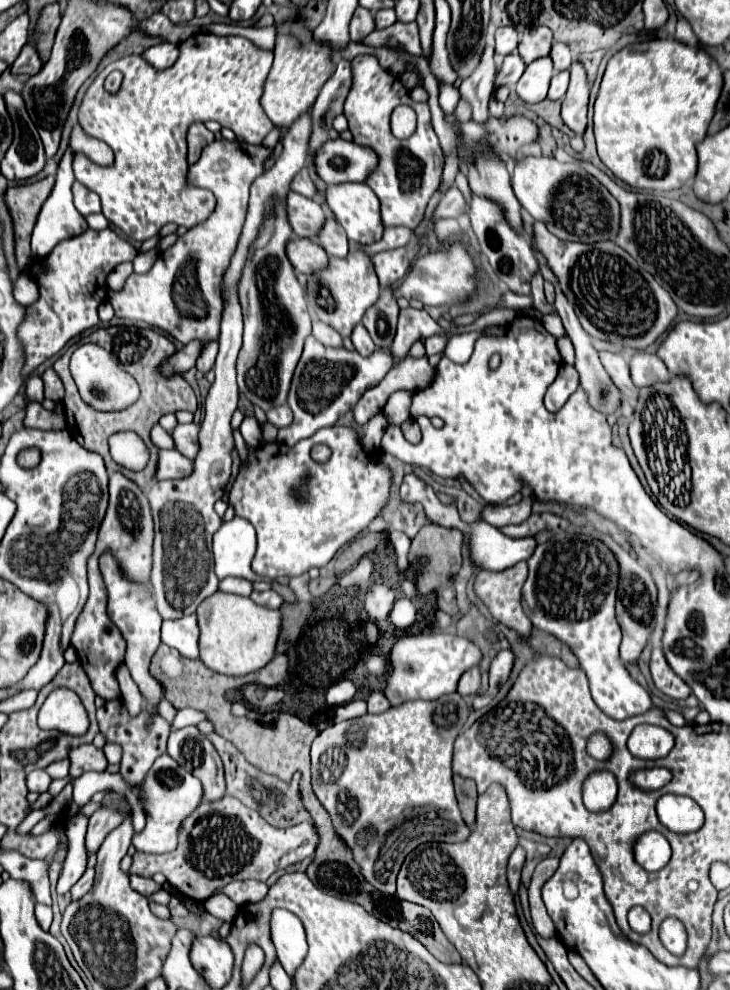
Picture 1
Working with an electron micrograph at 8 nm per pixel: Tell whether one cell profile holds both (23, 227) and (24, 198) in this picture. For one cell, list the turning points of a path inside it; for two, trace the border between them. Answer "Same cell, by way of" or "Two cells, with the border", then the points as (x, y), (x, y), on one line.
Same cell, by way of (28, 213)

